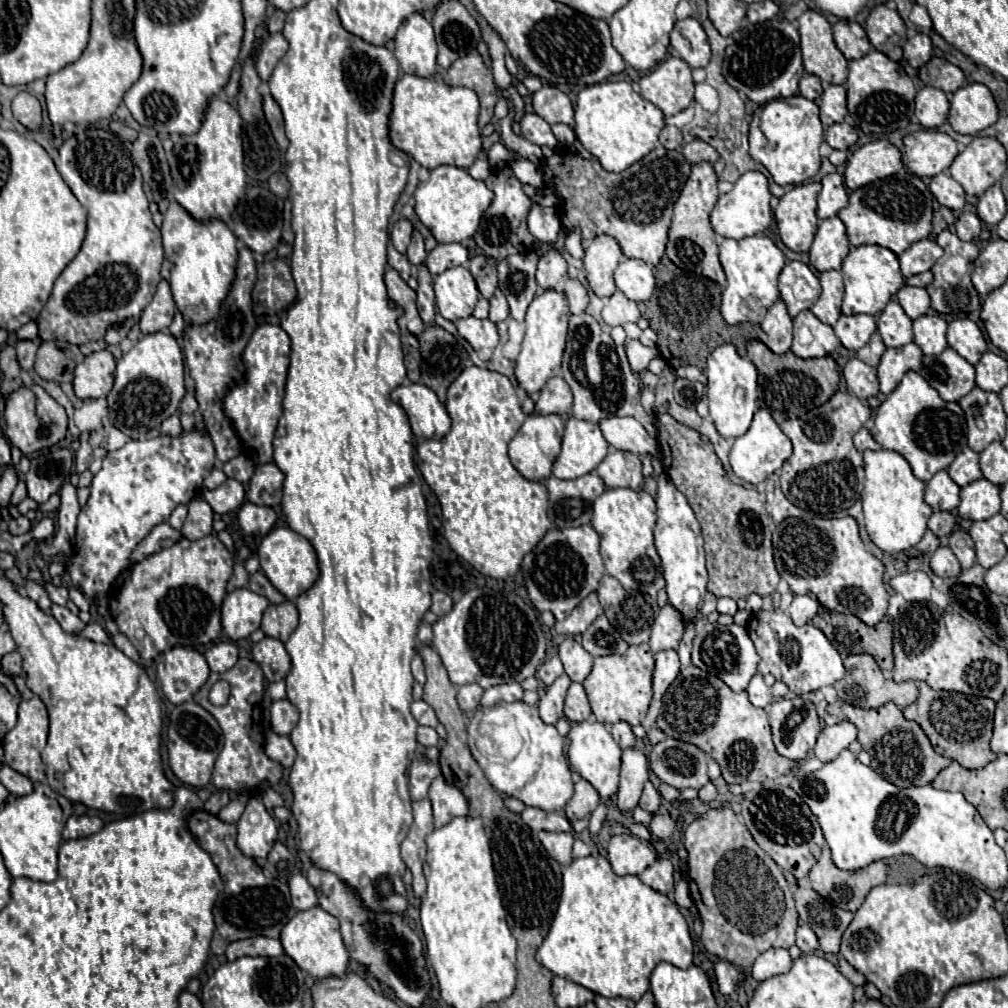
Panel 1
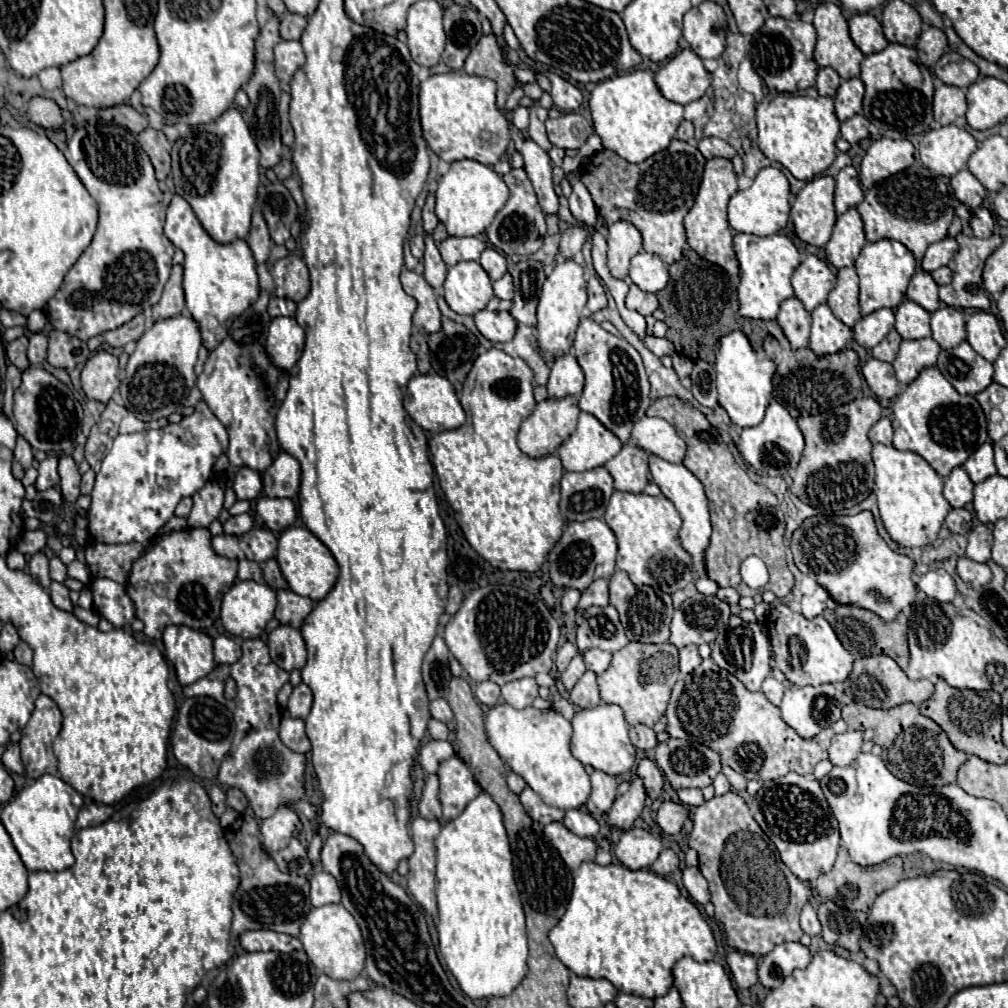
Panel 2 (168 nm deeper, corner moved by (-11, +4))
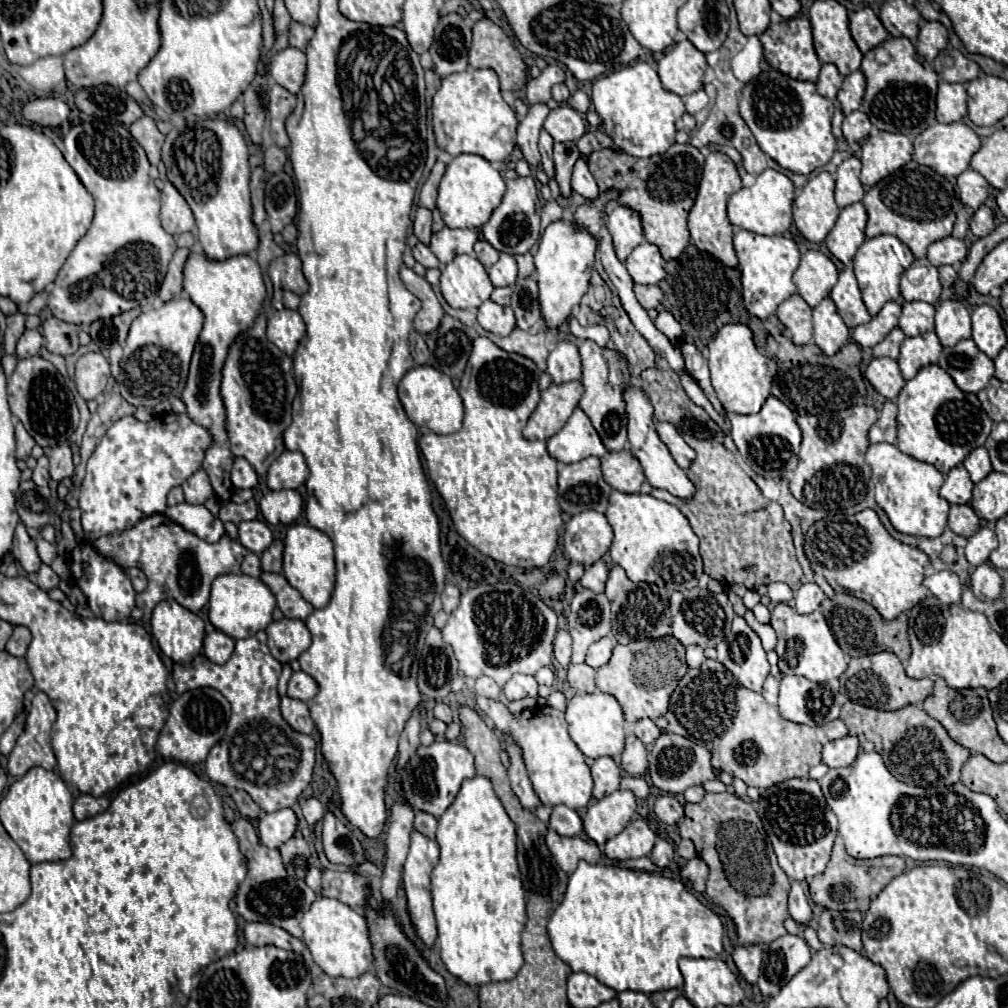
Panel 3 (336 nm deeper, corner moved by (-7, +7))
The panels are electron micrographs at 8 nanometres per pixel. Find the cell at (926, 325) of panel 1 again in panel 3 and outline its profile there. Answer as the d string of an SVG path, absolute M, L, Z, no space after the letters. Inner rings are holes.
M946 299L936 307L936 335L944 347L952 347L972 333L970 311L958 299Z

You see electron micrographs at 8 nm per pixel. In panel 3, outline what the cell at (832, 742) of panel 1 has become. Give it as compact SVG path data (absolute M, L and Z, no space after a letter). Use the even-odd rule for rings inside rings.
M846 735L824 745L822 763L828 767L848 767L856 761L856 755L858 755L858 737Z

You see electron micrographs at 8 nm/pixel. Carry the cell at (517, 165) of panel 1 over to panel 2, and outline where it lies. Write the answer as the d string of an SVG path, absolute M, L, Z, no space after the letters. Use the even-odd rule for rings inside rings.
M524 140L520 152L524 156L524 170L532 180L542 212L546 216L558 214L558 196L552 186L552 164L548 154L532 140Z

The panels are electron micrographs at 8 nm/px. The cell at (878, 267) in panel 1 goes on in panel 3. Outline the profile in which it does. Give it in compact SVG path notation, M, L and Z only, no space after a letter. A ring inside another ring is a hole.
M894 235L866 239L854 255L854 275L870 315L876 315L884 303L900 301L900 275L914 263L912 251Z

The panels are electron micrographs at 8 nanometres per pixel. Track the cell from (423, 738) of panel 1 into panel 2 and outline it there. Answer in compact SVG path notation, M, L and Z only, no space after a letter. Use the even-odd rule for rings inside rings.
M430 720L430 722L428 722L428 732L430 732L430 736L432 736L434 740L446 740L446 738L448 738L448 728L446 728L446 724L440 722L440 720Z

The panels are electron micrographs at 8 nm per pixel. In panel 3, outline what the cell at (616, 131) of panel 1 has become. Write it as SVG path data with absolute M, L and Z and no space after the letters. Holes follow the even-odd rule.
M644 61L628 65L612 75L594 81L592 103L604 119L604 131L628 155L652 157L668 151L676 143L676 119L684 115L682 97L662 87L656 69Z

